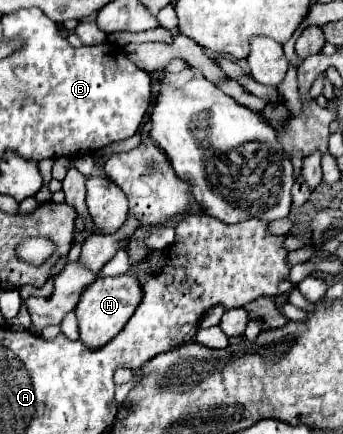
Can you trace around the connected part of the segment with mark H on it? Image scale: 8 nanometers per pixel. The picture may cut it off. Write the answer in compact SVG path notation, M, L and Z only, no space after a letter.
M116 275L116 277L96 277L96 281L86 287L80 295L80 301L76 305L76 317L80 325L80 341L86 347L102 347L106 345L116 333L122 331L122 327L128 323L128 319L134 315L136 307L142 301L142 285L136 275Z

